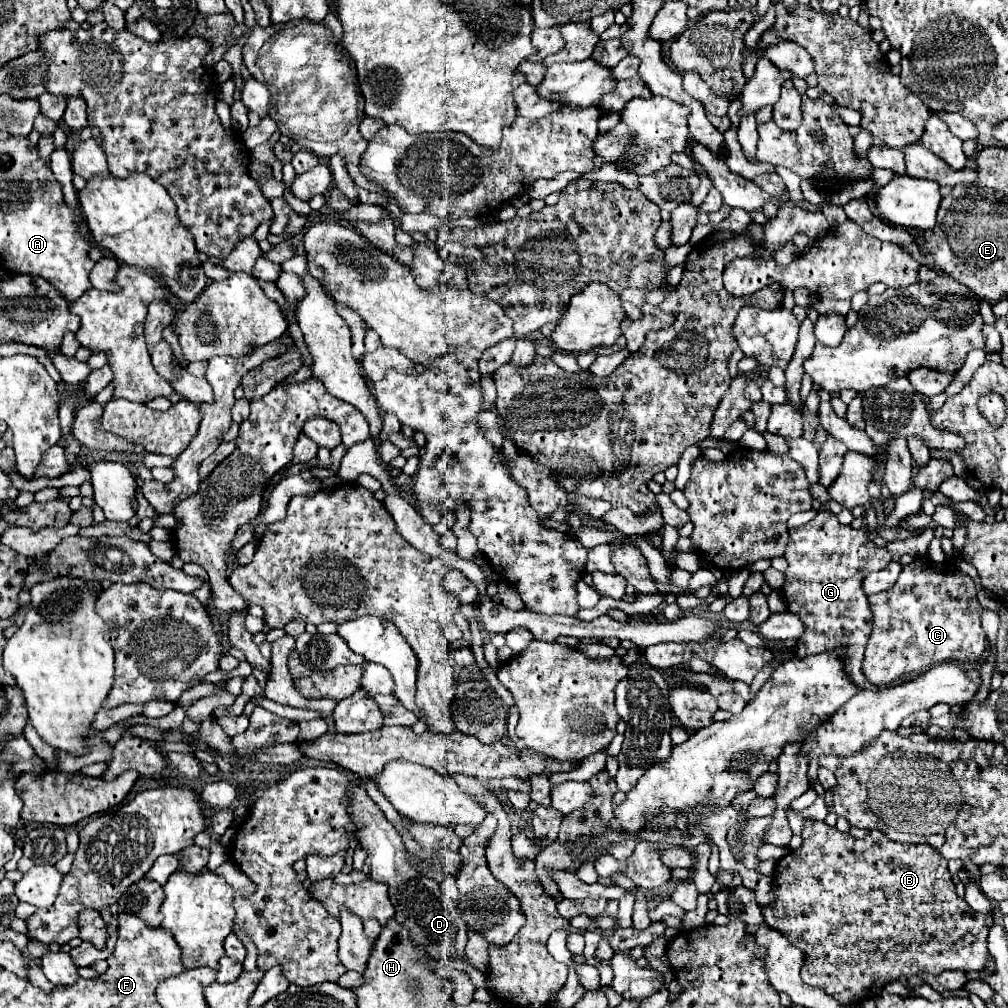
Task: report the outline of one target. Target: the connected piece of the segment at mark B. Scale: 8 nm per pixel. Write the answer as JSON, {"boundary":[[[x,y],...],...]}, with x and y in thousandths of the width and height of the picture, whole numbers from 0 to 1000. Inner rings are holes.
{"boundary":[[[801,815],[797,821],[797,837],[799,837],[799,847],[797,847],[797,859],[793,857],[793,849],[789,851],[791,855],[785,857],[785,849],[777,849],[767,867],[767,883],[769,883],[769,895],[763,899],[757,899],[757,911],[759,917],[765,919],[767,923],[775,925],[787,938],[791,938],[799,946],[799,954],[795,958],[795,970],[799,976],[809,978],[818,982],[824,990],[828,990],[832,996],[854,996],[856,992],[862,992],[870,988],[880,976],[894,972],[894,970],[904,970],[910,968],[912,964],[926,964],[930,968],[932,964],[938,962],[973,962],[979,950],[979,927],[981,921],[985,919],[985,909],[983,907],[969,907],[965,911],[965,905],[961,903],[961,897],[949,889],[947,877],[943,873],[943,867],[939,863],[939,853],[932,849],[930,843],[922,841],[920,837],[892,837],[882,833],[876,825],[862,825],[858,831],[848,833],[844,827],[836,827],[830,821],[820,819],[818,815]]]}

